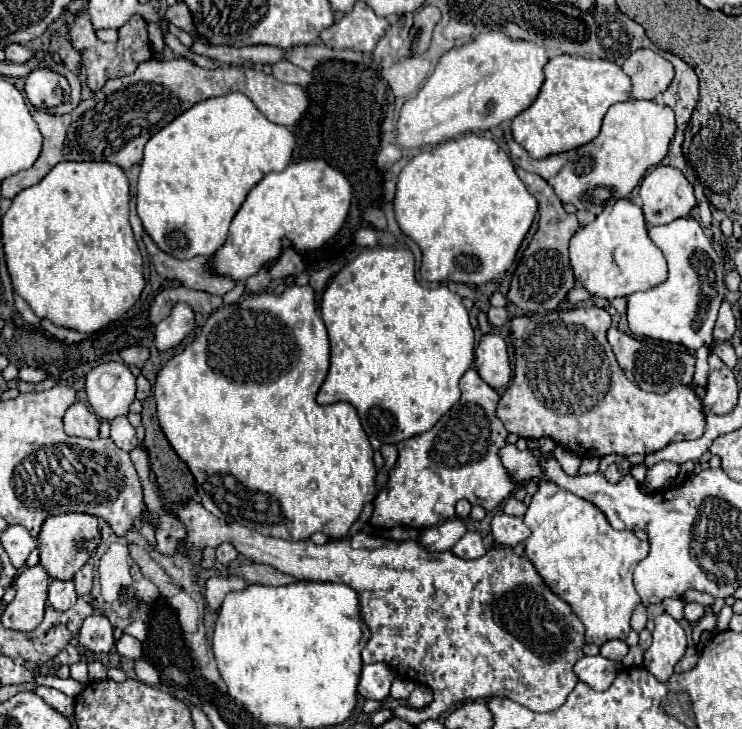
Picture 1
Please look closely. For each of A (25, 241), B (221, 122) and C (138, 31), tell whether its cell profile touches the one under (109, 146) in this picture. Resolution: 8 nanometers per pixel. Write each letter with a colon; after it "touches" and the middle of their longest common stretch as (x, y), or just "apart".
A: touches (71, 160)
B: touches (207, 99)
C: touches (123, 75)

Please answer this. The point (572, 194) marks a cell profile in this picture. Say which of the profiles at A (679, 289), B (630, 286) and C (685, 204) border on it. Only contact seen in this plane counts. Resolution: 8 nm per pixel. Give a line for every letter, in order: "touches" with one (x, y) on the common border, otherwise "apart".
A: apart
B: touches (610, 204)
C: touches (647, 171)

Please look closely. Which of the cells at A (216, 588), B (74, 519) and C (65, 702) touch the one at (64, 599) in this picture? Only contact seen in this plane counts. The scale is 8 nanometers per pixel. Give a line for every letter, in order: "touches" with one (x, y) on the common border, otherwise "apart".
A: apart
B: touches (61, 579)
C: apart

